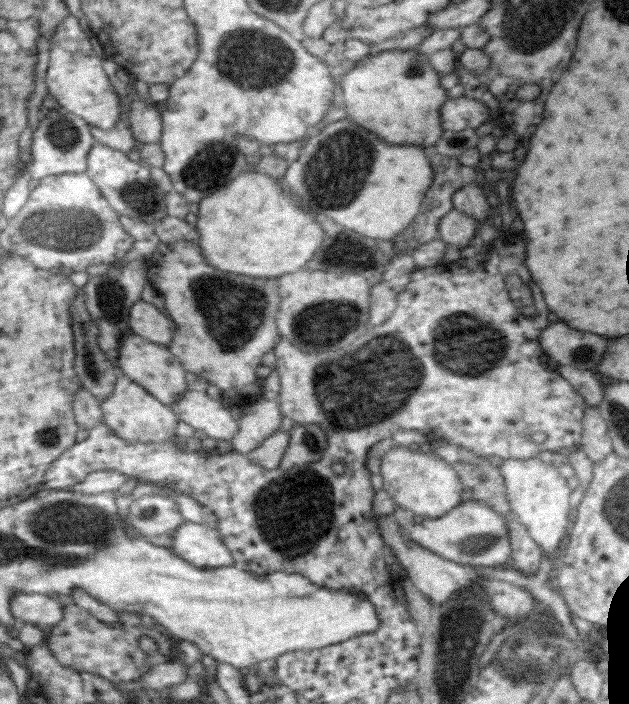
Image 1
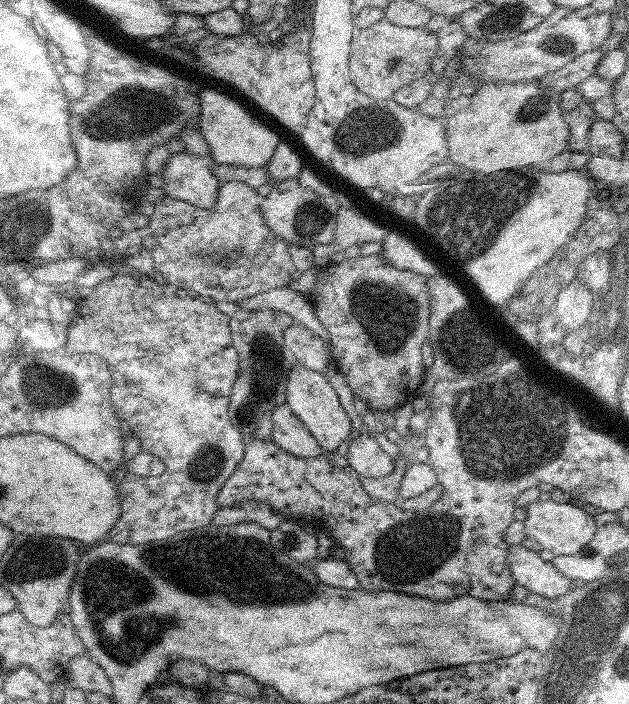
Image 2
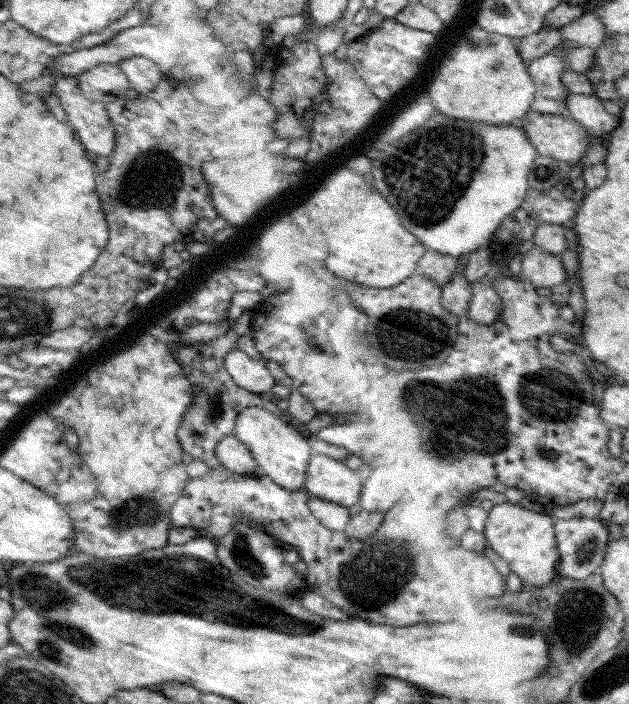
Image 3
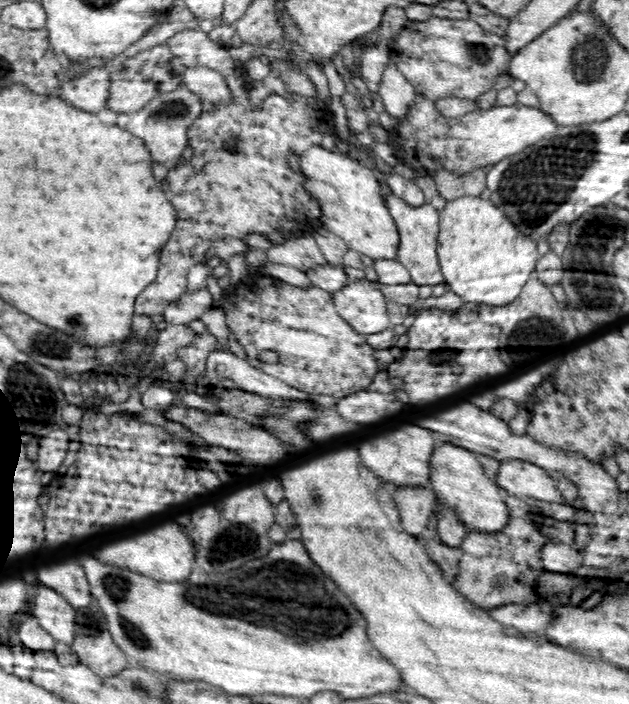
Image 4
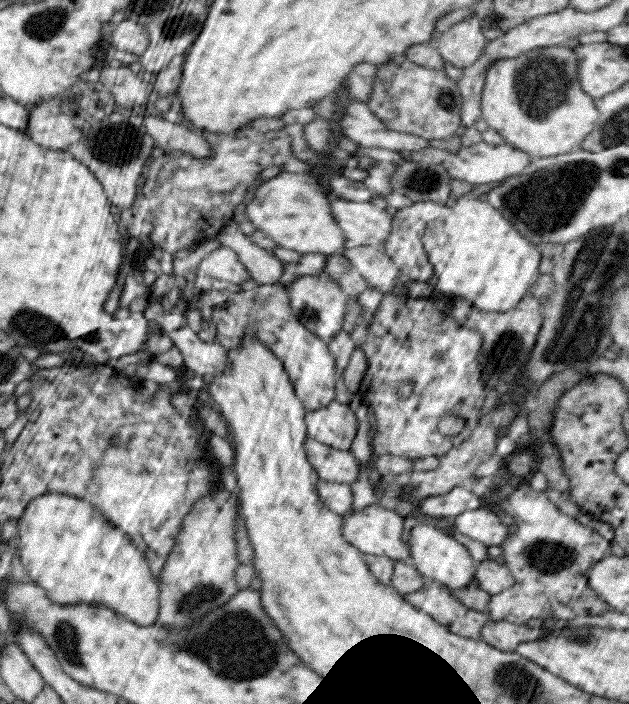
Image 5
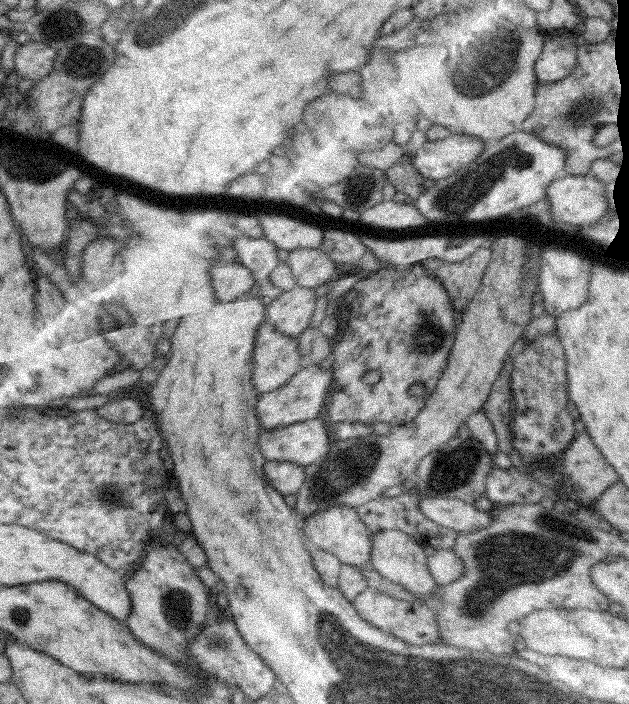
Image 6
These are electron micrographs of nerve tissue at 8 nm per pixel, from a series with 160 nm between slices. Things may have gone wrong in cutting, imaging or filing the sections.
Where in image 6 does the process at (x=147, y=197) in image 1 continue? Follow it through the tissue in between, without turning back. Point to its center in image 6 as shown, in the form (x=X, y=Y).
(x=294, y=307)

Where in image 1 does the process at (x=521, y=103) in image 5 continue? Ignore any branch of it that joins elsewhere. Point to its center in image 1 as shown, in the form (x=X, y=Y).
(x=393, y=96)

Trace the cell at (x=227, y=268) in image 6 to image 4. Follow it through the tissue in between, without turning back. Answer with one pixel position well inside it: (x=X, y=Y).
(x=302, y=254)

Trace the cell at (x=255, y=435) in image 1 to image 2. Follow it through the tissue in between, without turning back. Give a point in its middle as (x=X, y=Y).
(x=386, y=488)

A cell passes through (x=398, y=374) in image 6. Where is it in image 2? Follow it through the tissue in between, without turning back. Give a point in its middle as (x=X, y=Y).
(x=378, y=325)

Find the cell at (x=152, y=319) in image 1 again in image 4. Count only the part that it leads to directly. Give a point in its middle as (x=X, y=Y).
(x=371, y=407)

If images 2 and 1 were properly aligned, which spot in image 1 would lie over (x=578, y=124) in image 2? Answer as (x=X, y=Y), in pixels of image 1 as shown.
(x=481, y=70)

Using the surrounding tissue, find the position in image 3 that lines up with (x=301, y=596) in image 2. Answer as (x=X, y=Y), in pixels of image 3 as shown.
(x=249, y=606)

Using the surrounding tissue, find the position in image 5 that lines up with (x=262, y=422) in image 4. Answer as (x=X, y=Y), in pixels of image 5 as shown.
(x=228, y=404)

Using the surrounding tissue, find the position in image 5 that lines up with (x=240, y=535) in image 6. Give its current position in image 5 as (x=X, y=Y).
(x=301, y=552)

